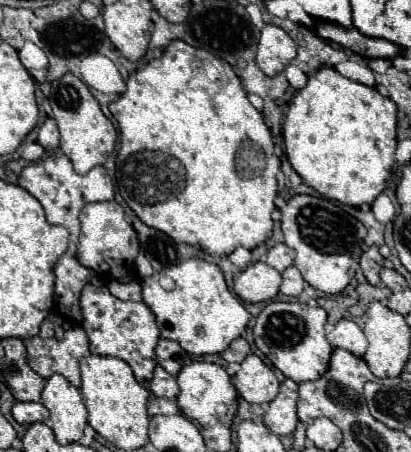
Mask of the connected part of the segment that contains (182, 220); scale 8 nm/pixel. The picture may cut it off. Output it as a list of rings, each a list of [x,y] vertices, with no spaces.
[[[182,39],[172,41],[160,59],[150,61],[148,65],[144,65],[140,71],[136,71],[134,75],[128,77],[128,89],[126,93],[118,99],[110,103],[110,111],[118,121],[120,127],[120,151],[118,151],[118,171],[116,171],[116,183],[118,183],[118,191],[124,197],[124,201],[128,203],[128,207],[150,227],[156,227],[160,231],[164,231],[166,235],[170,235],[170,239],[174,244],[190,243],[191,246],[203,249],[211,255],[229,255],[236,247],[246,247],[246,249],[254,249],[256,245],[260,245],[262,241],[266,241],[272,235],[272,211],[276,209],[274,199],[276,199],[276,173],[280,171],[280,159],[274,155],[274,141],[270,135],[268,125],[264,123],[264,115],[248,101],[246,91],[242,89],[240,77],[232,71],[230,63],[216,57],[214,53],[206,51],[206,49],[196,49],[192,45],[188,45]]]

